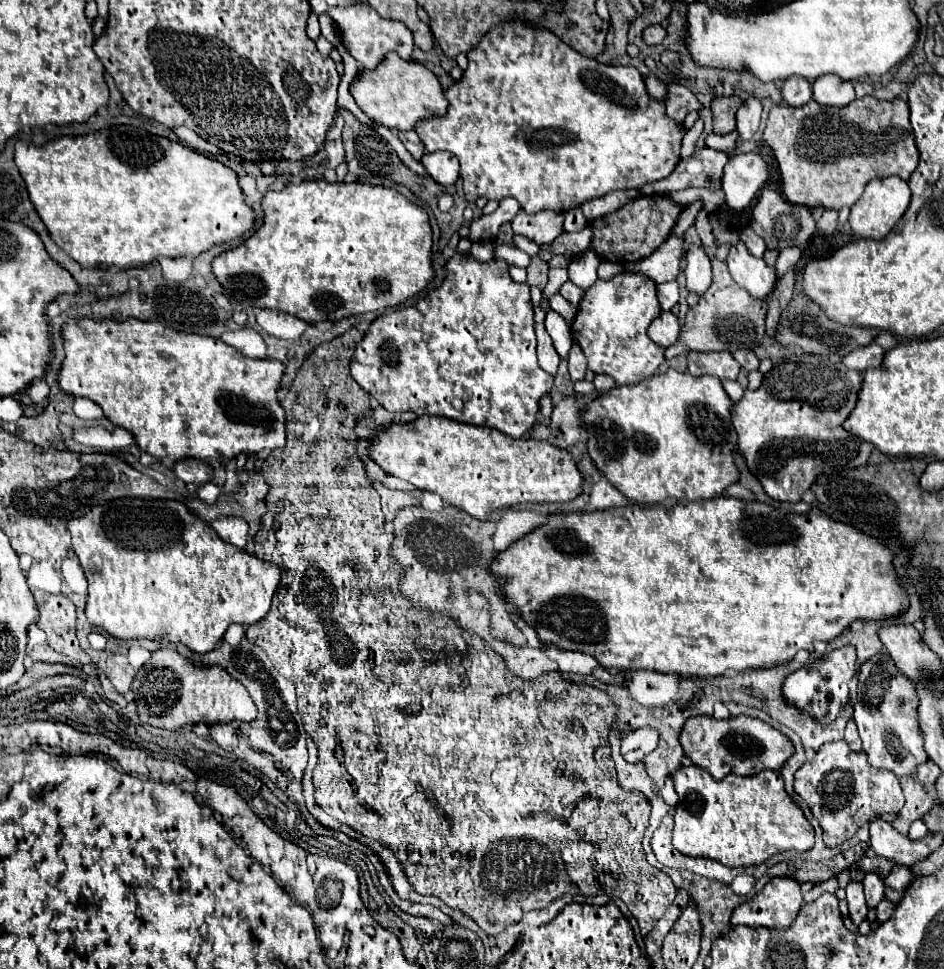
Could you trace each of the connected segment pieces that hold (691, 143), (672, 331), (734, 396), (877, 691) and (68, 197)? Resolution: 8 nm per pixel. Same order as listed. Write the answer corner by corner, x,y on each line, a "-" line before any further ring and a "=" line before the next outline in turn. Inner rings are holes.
698,119
693,127
685,134
680,152
681,160
688,159
694,153
696,140
701,135
703,129
704,122
701,119
=
662,311
656,321
652,321
652,325
648,327
648,337
662,345
662,347
670,347
678,341
680,335
680,323
676,319
676,315
672,315
670,311
=
722,381
722,387
724,387
724,391
728,393
728,397
736,403
740,397
742,397
742,393
744,393
744,389
740,387
740,383
738,381
=
878,653
864,661
858,673
854,721
858,725
862,747
868,755
868,763
878,769
888,769
900,775
914,775
916,765
924,763
928,755
924,753
922,739
918,733
916,719
916,691
908,677
896,669
896,663
888,653
=
114,125
88,135
56,137
42,147
18,141
14,161
52,241
82,267
104,263
130,269
152,263
158,257
196,257
214,243
236,239
254,223
232,169
140,127

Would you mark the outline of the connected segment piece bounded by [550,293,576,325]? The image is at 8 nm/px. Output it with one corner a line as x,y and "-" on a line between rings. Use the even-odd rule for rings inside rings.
558,293
550,297
550,309
552,309
552,311
556,311
556,313
560,313
568,325
574,321
576,309
570,305
570,301
566,301
566,299
564,299
564,297
560,297

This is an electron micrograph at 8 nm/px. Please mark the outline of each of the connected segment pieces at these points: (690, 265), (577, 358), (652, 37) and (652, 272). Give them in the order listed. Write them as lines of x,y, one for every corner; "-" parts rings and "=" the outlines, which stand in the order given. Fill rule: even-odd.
690,245
686,251
686,287
696,293
704,293
712,283
712,265
702,245
=
574,342
572,349
570,349
570,355
568,355
568,371
570,371
572,381
584,379
586,369
588,369
586,367
586,357
584,357
584,353
582,353
582,349
578,347
578,344
=
648,25
642,33
642,41
646,45
658,45
664,39
664,35
666,35
666,31
662,25
=
670,237
650,257
626,263
626,271
644,273
656,285
660,285
664,281
676,279
676,275
680,273
680,259
682,259
682,237

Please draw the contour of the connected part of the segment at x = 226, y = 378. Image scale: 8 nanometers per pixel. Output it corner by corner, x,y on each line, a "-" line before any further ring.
70,319
62,329
64,361
58,373
62,393
86,397
100,405
104,417
128,429
136,445
154,459
228,461
240,453
260,453
284,447
284,411
278,405
278,383
284,365
276,359
250,359
220,339
180,333
158,321

